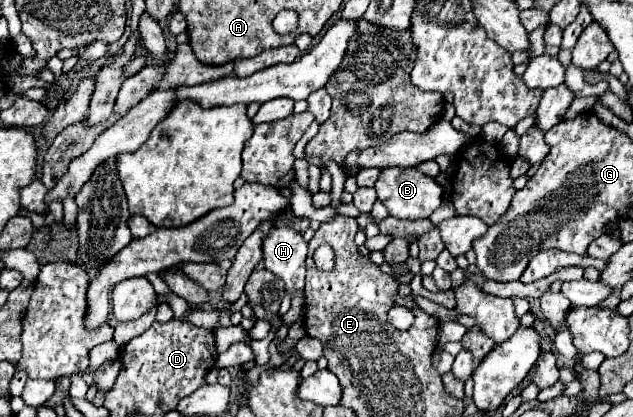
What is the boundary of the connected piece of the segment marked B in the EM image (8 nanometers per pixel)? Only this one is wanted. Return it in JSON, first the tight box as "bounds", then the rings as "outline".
{"bounds":[375,166,443,220],"outline":[[[397,166],[381,170],[381,174],[375,182],[375,190],[377,190],[379,200],[387,206],[389,216],[405,218],[405,220],[429,218],[431,212],[435,212],[439,208],[441,194],[443,194],[439,184],[433,178],[419,172],[417,168],[397,168]]]}

